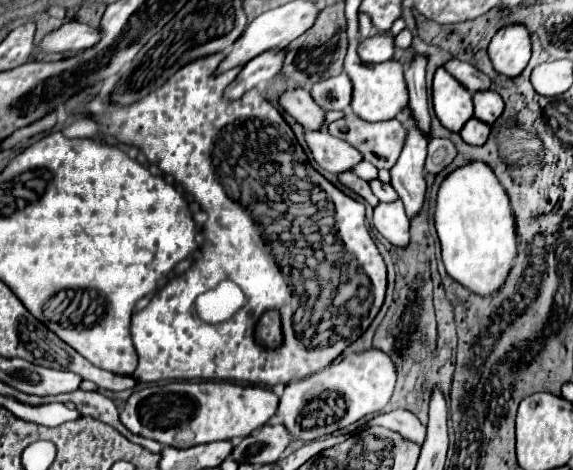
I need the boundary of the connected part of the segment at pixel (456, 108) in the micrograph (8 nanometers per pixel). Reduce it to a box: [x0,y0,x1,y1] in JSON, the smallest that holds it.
[432,68,474,132]

